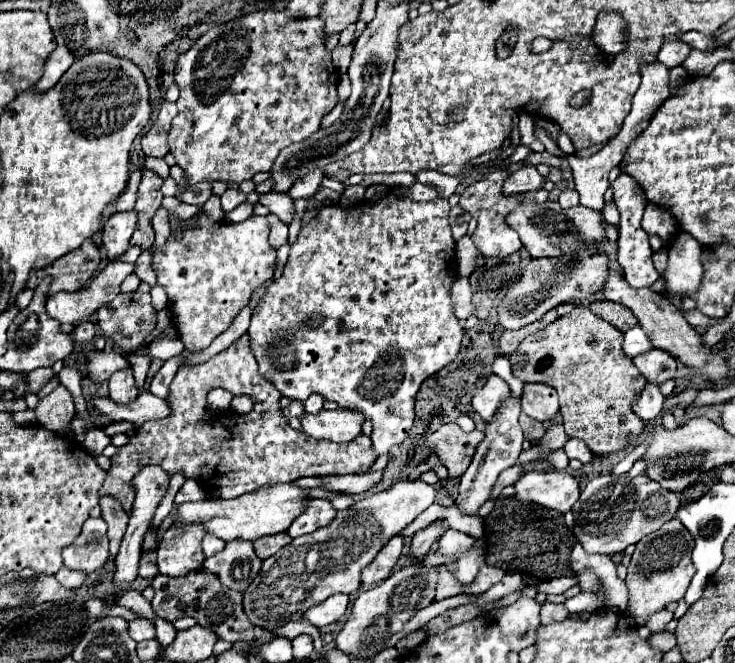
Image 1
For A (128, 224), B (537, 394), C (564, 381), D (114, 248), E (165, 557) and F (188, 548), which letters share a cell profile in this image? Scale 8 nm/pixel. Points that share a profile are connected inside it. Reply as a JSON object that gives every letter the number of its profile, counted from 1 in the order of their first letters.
{"A":1,"B":2,"C":3,"D":1,"E":4,"F":4}

